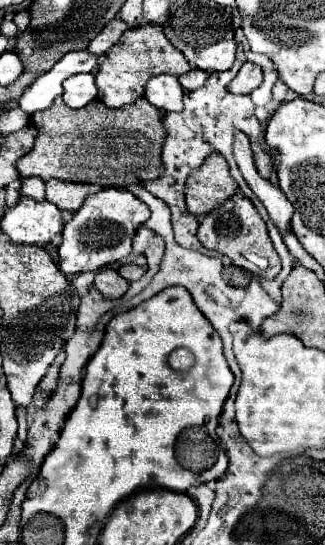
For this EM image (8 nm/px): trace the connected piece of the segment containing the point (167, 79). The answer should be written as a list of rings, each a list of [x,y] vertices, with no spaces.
[[[161,73],[147,81],[145,99],[161,111],[181,111],[183,109],[183,87],[177,77]]]

